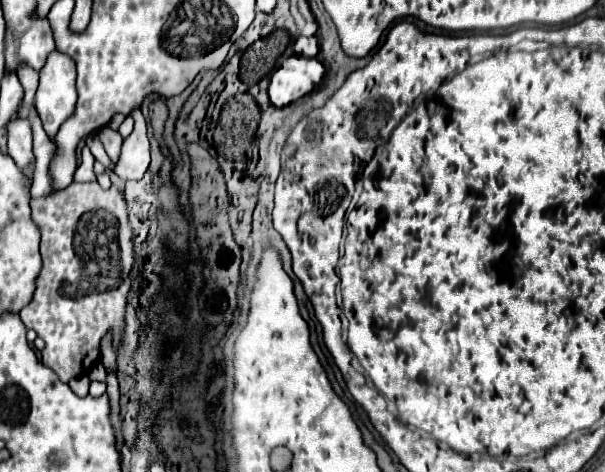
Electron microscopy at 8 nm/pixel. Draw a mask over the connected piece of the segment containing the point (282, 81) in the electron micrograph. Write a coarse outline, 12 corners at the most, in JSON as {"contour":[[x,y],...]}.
{"contour":[[291,56],[271,76],[269,98],[283,108],[319,86],[317,58]]}

